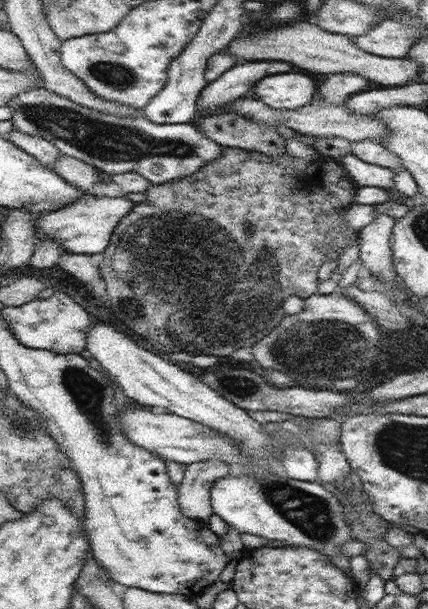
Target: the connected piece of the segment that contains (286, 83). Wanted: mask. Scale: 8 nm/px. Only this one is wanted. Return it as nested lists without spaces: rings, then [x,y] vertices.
[[[282,72],[258,80],[254,94],[274,110],[298,110],[314,100],[316,82],[302,74]]]

